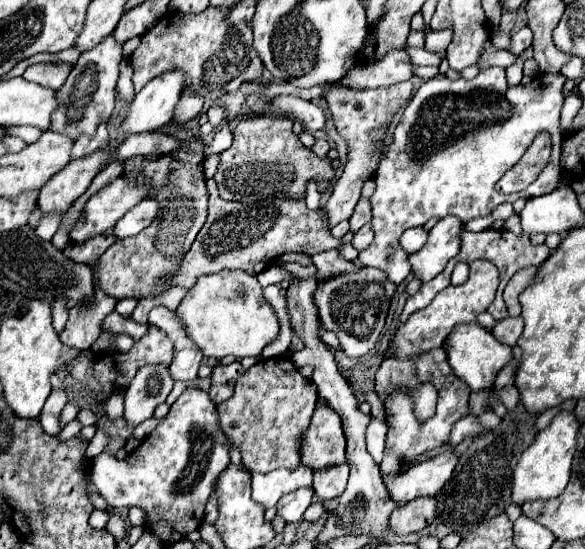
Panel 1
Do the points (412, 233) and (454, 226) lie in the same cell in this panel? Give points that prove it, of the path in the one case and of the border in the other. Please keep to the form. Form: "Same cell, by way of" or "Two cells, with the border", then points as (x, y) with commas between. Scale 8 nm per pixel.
Two cells, with the border (408, 255), (415, 254), (415, 252), (419, 252), (419, 250), (421, 250), (421, 248), (425, 246), (428, 240), (428, 232)

